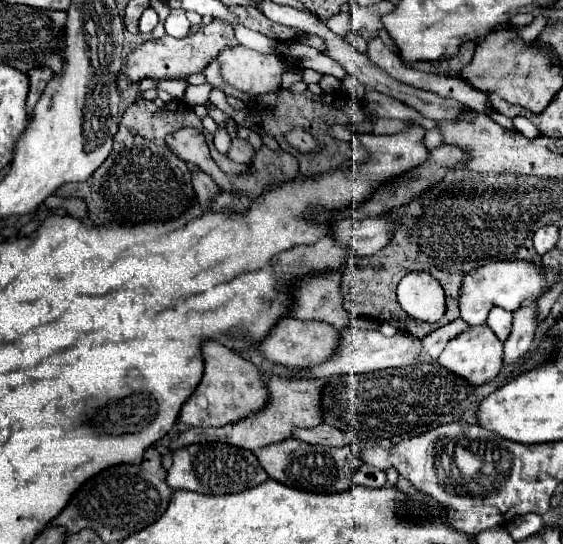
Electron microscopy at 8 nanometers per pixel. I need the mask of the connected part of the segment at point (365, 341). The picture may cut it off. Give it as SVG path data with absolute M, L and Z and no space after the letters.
M346 327L342 329L342 343L338 343L338 355L334 359L328 359L326 363L320 363L318 367L308 367L308 369L298 369L298 379L326 379L332 375L346 375L346 373L372 373L380 369L392 369L392 367L406 367L412 365L422 353L420 339L410 335L408 331L398 331L394 337L384 337L378 331L368 331L368 329L356 329L356 327Z

